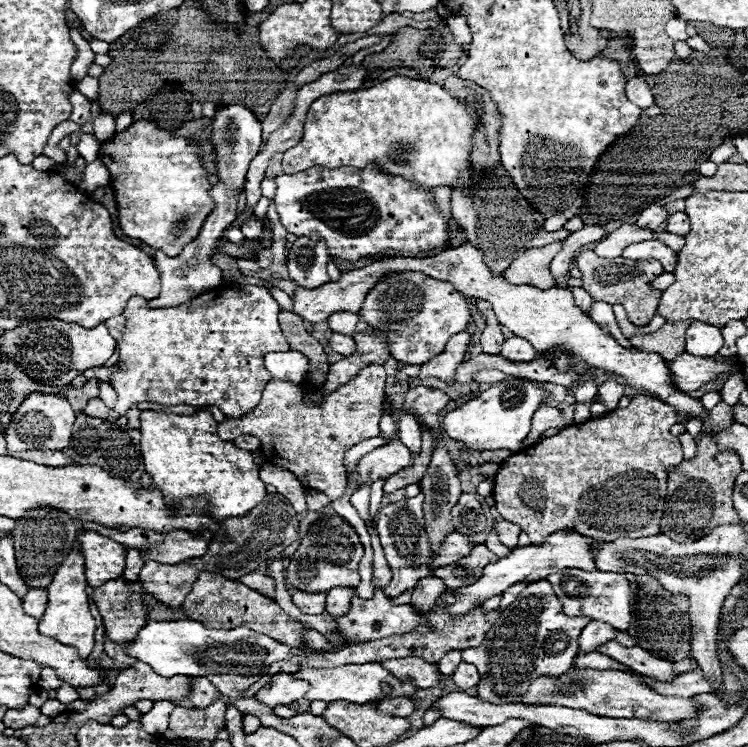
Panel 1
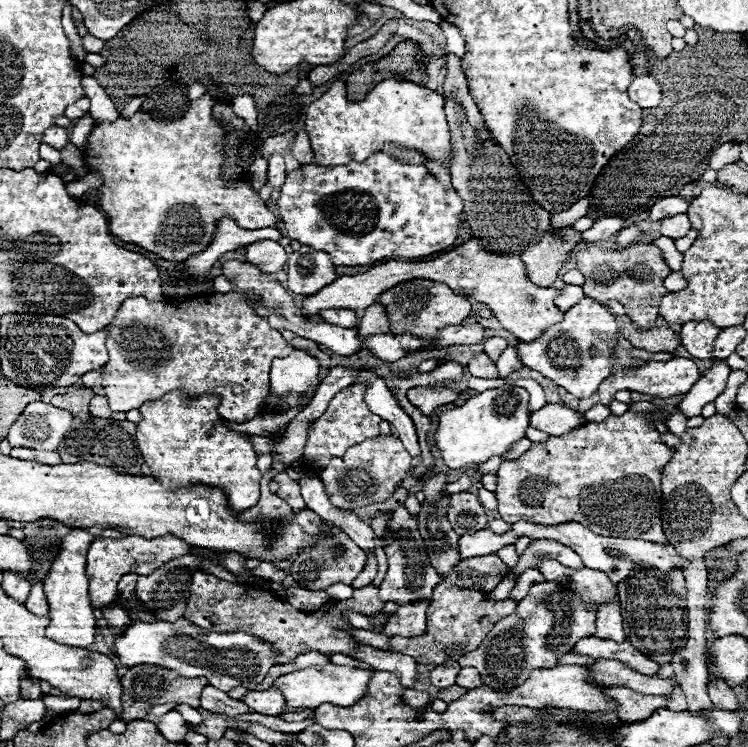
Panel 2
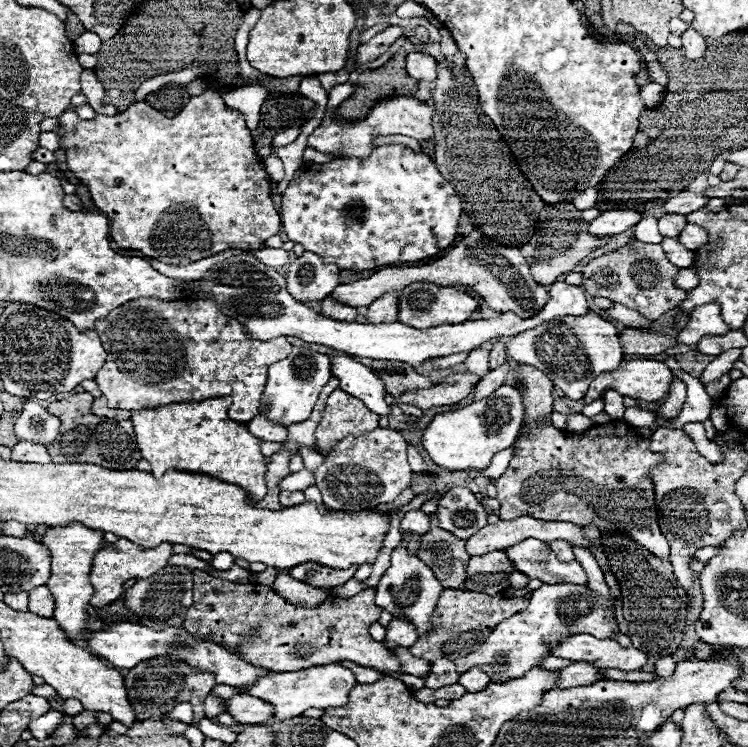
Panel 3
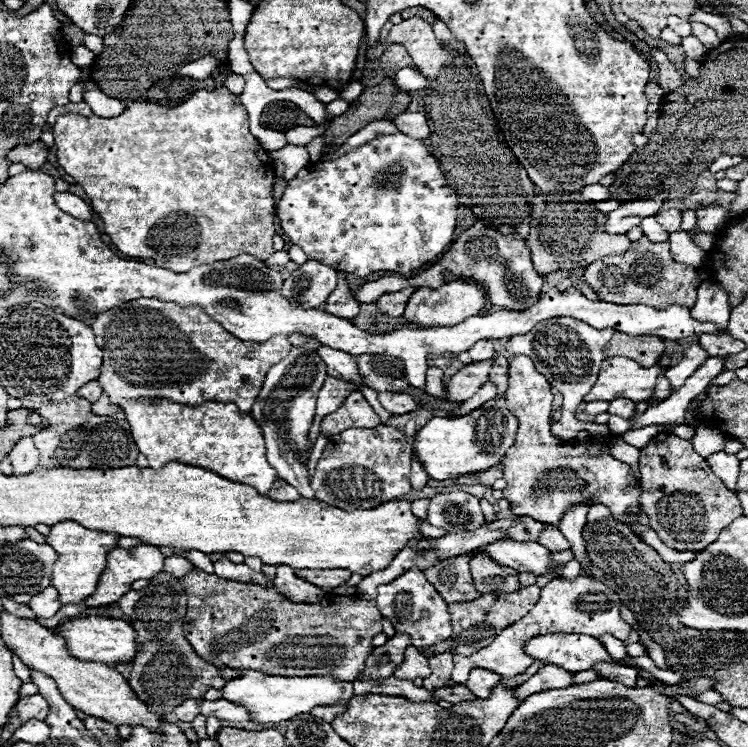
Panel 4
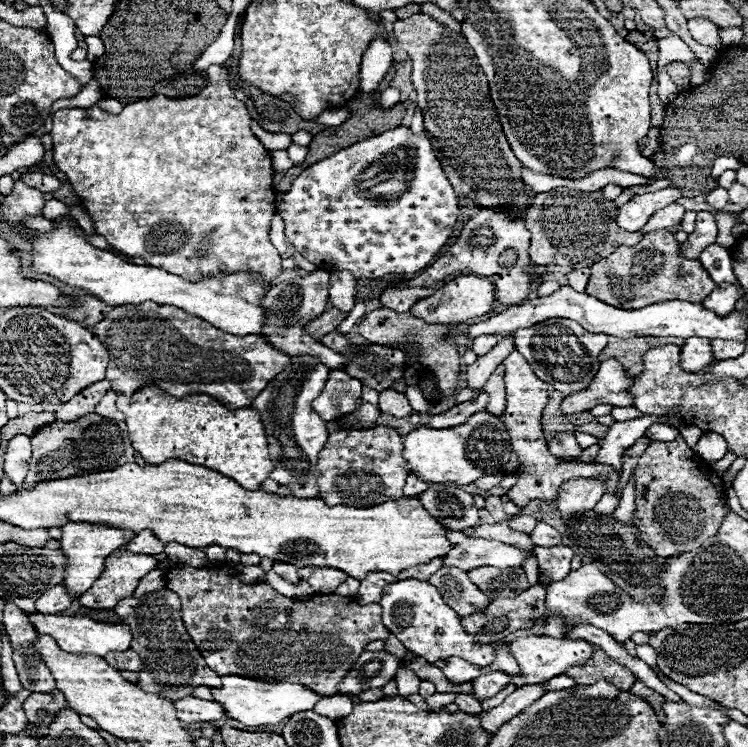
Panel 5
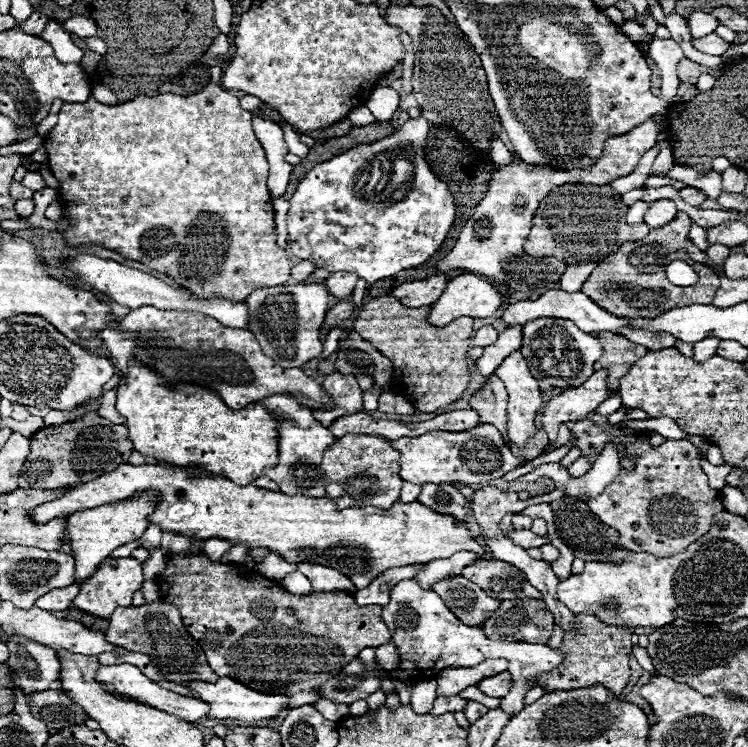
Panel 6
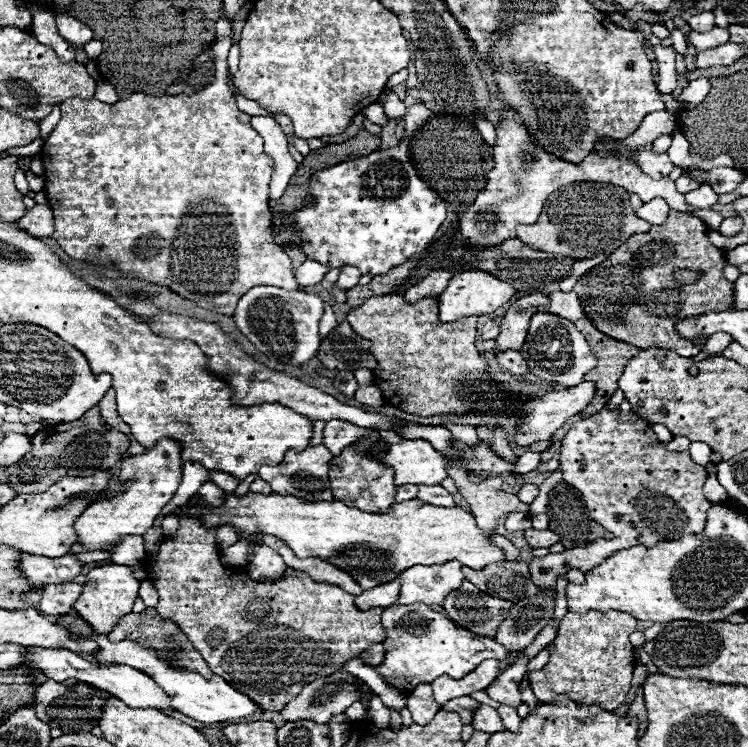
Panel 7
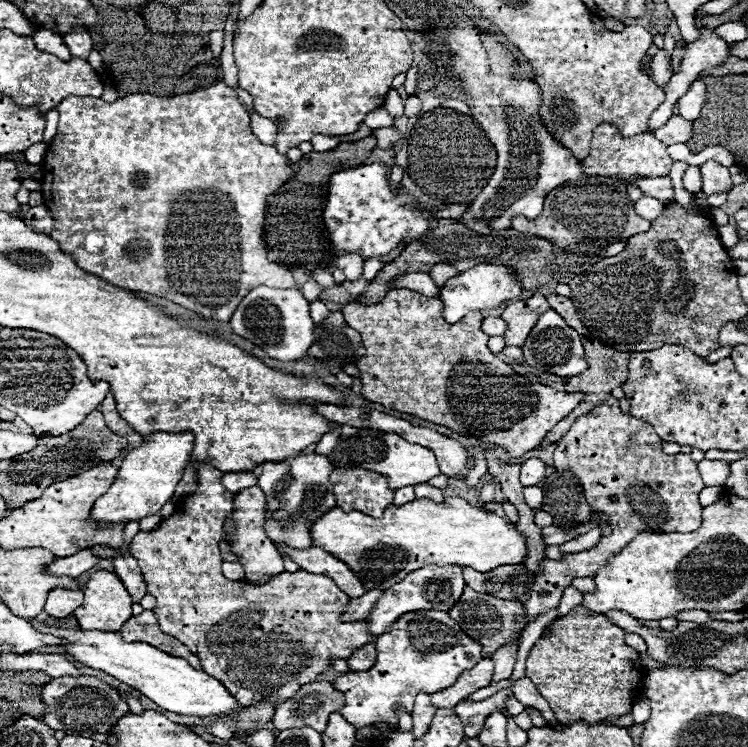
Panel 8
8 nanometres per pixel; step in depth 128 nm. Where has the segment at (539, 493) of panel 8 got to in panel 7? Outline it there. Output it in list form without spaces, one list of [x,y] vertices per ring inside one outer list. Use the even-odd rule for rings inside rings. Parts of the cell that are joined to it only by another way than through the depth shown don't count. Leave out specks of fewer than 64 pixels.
[[[524,484],[517,493],[518,498],[525,504],[531,504],[539,494],[539,486]]]

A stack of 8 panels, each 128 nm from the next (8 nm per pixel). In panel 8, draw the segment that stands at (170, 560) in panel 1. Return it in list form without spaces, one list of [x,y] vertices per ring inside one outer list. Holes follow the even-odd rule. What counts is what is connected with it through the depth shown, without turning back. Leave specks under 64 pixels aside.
[[[94,572],[84,588],[84,602],[74,610],[74,616],[82,630],[118,632],[132,616],[132,598],[114,572]]]

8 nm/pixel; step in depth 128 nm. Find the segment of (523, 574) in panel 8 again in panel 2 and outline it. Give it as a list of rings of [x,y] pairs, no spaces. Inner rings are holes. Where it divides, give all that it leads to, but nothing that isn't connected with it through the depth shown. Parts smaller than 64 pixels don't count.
[[[488,554],[462,560],[454,568],[454,572],[444,576],[442,580],[454,582],[458,588],[492,592],[502,582],[504,572],[508,572],[508,566],[496,554]]]

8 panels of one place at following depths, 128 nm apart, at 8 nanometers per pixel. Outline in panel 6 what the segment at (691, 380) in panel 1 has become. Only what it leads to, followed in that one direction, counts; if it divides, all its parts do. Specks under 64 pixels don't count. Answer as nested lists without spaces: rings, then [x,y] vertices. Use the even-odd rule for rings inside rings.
[[[598,370],[584,384],[580,384],[580,388],[568,388],[548,402],[542,414],[542,430],[550,440],[556,440],[558,426],[562,422],[580,420],[610,398],[606,378],[606,370]]]

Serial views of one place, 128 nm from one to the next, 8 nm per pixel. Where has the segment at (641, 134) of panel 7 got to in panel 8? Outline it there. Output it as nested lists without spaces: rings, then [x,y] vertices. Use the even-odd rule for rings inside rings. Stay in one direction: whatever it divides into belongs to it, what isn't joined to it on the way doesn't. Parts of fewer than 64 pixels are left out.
[[[700,28],[698,40],[686,44],[686,52],[678,70],[672,74],[668,86],[664,86],[666,100],[650,116],[650,130],[664,126],[672,116],[678,98],[690,90],[692,82],[700,76],[700,72],[718,66],[720,62],[726,60],[726,56],[728,56],[728,44],[720,40],[712,28]]]

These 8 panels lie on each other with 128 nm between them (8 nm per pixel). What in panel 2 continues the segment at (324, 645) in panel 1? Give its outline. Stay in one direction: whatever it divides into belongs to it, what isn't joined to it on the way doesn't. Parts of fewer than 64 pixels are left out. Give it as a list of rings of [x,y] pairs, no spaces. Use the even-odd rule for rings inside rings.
[[[334,654],[334,656],[331,656],[331,663],[340,665],[340,666],[350,666],[365,670],[373,670],[370,665],[361,662],[359,660],[353,659],[349,656],[346,656],[344,654]]]

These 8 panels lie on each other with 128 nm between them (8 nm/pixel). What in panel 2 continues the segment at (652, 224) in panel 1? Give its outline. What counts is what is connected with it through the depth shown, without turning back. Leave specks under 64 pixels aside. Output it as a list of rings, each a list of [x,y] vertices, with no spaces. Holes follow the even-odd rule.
[[[670,196],[670,198],[662,198],[660,202],[656,202],[650,208],[650,222],[660,222],[668,216],[676,216],[676,214],[684,214],[688,212],[688,204],[690,200],[684,200],[680,196]]]

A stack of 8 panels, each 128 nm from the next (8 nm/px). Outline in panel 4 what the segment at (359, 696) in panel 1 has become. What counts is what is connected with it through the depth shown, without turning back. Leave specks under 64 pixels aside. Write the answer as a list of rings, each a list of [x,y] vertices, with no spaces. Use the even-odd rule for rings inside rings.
[[[244,670],[234,680],[228,680],[226,686],[222,688],[222,698],[248,708],[256,724],[280,724],[298,714],[308,714],[314,706],[328,706],[342,700],[346,702],[352,696],[354,696],[352,682],[336,682],[332,676],[288,678],[288,676],[268,676],[258,670]]]

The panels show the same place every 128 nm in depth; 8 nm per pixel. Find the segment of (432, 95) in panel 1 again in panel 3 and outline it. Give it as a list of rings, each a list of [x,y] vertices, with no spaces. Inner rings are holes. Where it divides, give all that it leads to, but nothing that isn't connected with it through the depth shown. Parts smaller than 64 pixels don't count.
[[[346,82],[338,84],[330,90],[328,94],[328,106],[326,106],[326,116],[322,124],[308,136],[308,146],[324,152],[324,154],[340,154],[340,158],[356,158],[356,156],[368,156],[374,148],[372,140],[376,136],[388,136],[388,134],[402,134],[410,136],[416,140],[430,140],[434,136],[432,130],[432,116],[434,116],[434,106],[428,106],[424,102],[414,100],[412,96],[394,96],[394,98],[384,98],[380,100],[370,114],[364,120],[356,122],[338,122],[334,120],[334,110],[354,93],[354,86]]]

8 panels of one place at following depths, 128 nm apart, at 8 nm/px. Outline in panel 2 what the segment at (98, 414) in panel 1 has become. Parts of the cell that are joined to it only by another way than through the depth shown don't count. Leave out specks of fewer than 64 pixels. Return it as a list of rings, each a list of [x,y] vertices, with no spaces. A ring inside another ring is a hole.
[[[94,396],[90,400],[90,414],[98,418],[112,418],[113,420],[125,420],[126,414],[122,412],[112,412],[108,408],[108,400],[104,396]]]

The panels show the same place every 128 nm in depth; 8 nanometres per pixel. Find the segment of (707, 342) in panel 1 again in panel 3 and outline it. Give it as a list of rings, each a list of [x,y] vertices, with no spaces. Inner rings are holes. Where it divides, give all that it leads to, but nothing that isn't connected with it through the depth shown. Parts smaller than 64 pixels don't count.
[[[710,302],[710,304],[704,304],[704,306],[692,310],[688,326],[678,334],[678,342],[690,344],[696,348],[696,344],[700,342],[702,336],[706,336],[706,334],[720,336],[728,330],[730,330],[728,324],[720,316],[720,306]]]

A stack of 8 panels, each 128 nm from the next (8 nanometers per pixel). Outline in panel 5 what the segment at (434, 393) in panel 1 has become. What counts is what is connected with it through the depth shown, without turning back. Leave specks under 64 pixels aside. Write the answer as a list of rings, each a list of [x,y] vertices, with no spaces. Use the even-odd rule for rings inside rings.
[[[504,336],[504,338],[496,344],[496,348],[492,348],[492,352],[486,352],[486,354],[480,356],[474,364],[470,364],[468,370],[466,370],[466,384],[468,384],[468,388],[474,388],[474,390],[482,388],[484,382],[488,380],[488,376],[496,370],[498,364],[504,362],[504,358],[506,358],[512,350],[514,350],[514,340],[512,340],[512,336]],[[384,390],[378,396],[378,406],[382,414],[390,414],[396,418],[404,418],[410,416],[410,402],[402,392],[396,390]]]

